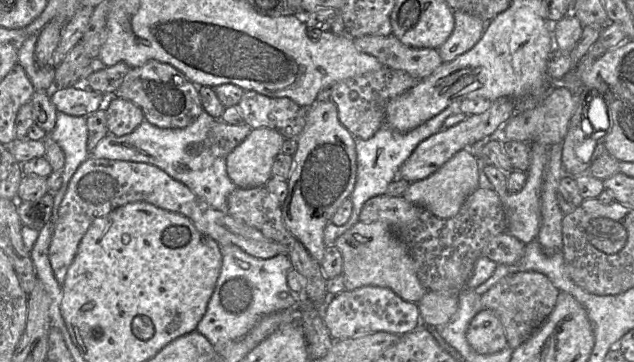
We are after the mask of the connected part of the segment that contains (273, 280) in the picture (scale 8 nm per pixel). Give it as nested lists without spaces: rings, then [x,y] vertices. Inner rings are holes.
[[[235,245],[220,248],[221,271],[206,312],[196,328],[213,346],[240,339],[267,314],[292,309],[291,305],[285,306],[285,298],[293,292],[287,284],[287,273],[292,268],[287,255],[261,259],[247,254]]]

